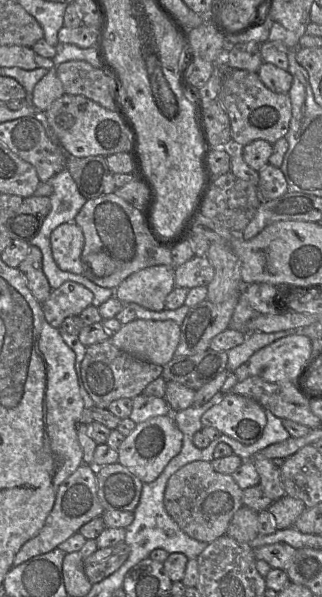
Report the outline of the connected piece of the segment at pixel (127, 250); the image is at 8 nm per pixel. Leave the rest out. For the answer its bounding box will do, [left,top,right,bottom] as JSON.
[74,193,173,290]

